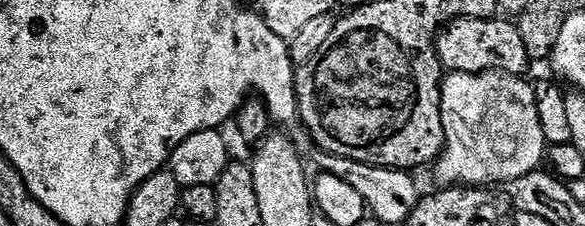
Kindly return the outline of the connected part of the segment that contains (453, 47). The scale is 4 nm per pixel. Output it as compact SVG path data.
M502 17L452 19L437 32L436 51L441 66L450 73L500 71L523 76L532 63L517 24Z

